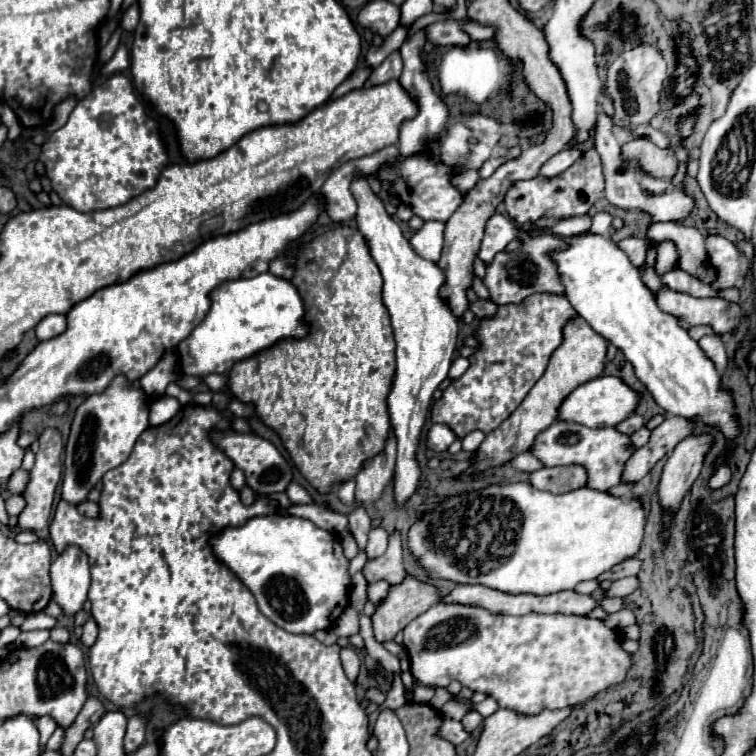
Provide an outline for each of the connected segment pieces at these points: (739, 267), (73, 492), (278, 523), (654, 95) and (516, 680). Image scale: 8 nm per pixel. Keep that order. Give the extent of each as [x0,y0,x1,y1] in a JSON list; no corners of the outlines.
[[705,234,751,290],[61,376,147,506],[209,514,351,634],[607,42,667,130],[403,602,633,716]]

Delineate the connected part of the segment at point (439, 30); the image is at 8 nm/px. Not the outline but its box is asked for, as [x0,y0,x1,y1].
[427,18,471,48]

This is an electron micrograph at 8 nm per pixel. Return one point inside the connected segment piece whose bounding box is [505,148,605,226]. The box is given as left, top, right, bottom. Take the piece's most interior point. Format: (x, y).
(571, 194)

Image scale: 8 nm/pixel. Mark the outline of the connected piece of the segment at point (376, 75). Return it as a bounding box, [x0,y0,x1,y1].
[365,52,403,88]

